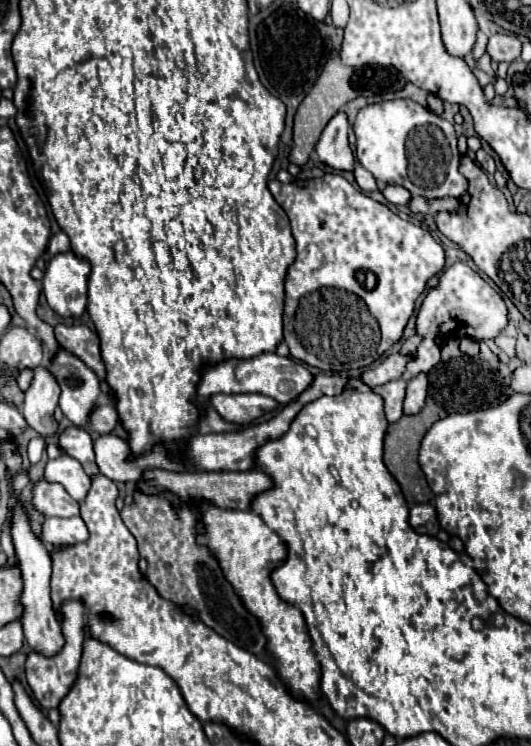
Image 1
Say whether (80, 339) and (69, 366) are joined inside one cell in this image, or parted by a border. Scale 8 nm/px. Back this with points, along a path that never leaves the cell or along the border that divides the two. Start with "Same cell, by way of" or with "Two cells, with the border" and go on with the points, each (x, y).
Two cells, with the border (59, 347), (78, 357), (91, 371), (94, 371), (94, 374), (99, 378), (102, 396)

